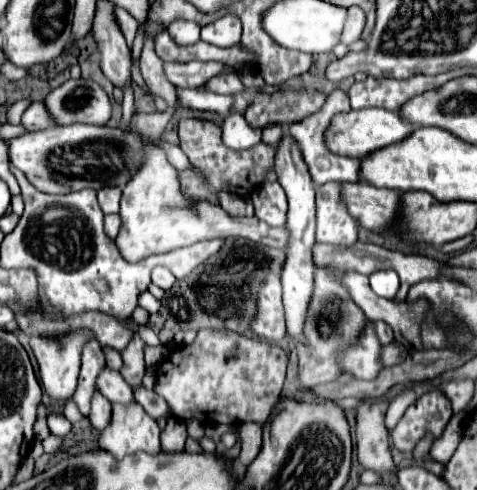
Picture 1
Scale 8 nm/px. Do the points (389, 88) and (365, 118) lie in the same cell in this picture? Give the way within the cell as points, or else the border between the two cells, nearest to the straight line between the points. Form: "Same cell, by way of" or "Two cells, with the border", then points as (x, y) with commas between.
Two cells, with the border (351, 110), (379, 107), (382, 109), (389, 109), (392, 111), (399, 112)

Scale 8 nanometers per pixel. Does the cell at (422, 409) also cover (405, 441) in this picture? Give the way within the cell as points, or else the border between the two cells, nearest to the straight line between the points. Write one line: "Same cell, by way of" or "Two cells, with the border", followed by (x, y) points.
Same cell, by way of (398, 440)

